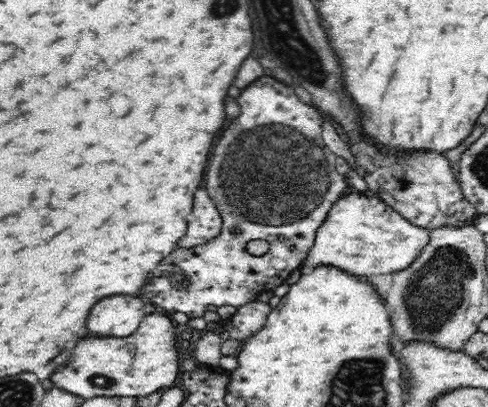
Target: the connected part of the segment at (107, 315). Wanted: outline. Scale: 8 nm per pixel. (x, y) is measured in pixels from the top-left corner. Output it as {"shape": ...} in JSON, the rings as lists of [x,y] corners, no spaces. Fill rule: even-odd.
{"shape":[[[119,295],[111,296],[111,298],[103,298],[101,302],[97,302],[89,314],[89,320],[87,320],[87,328],[85,328],[85,335],[79,336],[75,342],[67,342],[67,348],[70,350],[75,348],[77,342],[83,337],[128,337],[133,334],[143,320],[145,313],[145,303],[135,295]]]}

